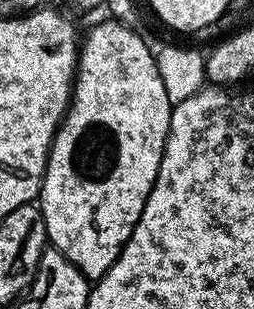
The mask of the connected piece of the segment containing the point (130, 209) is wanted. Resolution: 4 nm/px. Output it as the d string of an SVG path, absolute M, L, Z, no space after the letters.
M115 19L100 21L88 34L83 34L78 45L78 64L76 66L76 80L72 87L72 100L68 103L68 111L64 120L60 122L56 130L56 138L52 140L52 149L48 153L48 166L44 172L44 182L40 188L38 204L44 222L51 248L57 249L89 282L95 283L110 271L112 264L118 259L118 255L124 250L124 244L130 239L142 211L146 207L146 199L154 187L154 179L158 175L158 167L162 163L164 144L168 142L168 128L170 127L170 115L172 114L172 100L166 95L166 87L162 84L162 75L158 75L158 63L153 46L148 46L135 32L135 28L122 24Z

